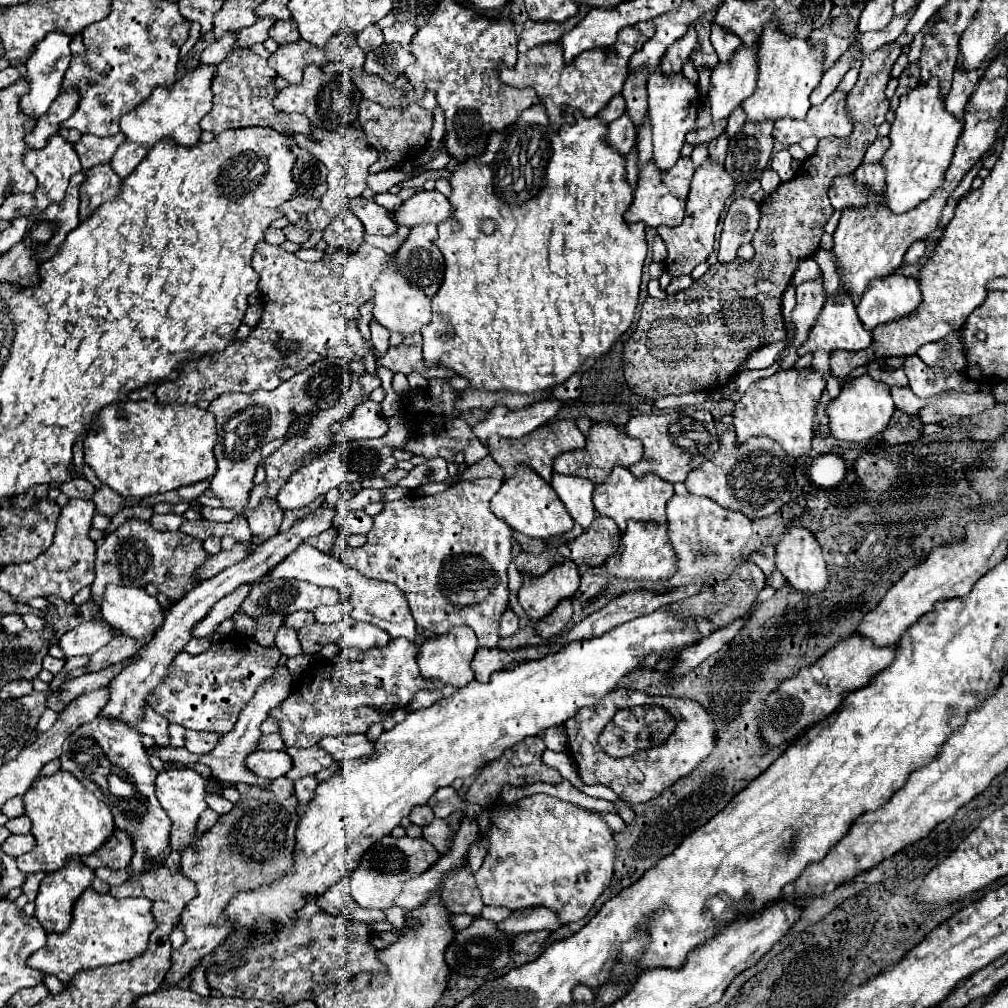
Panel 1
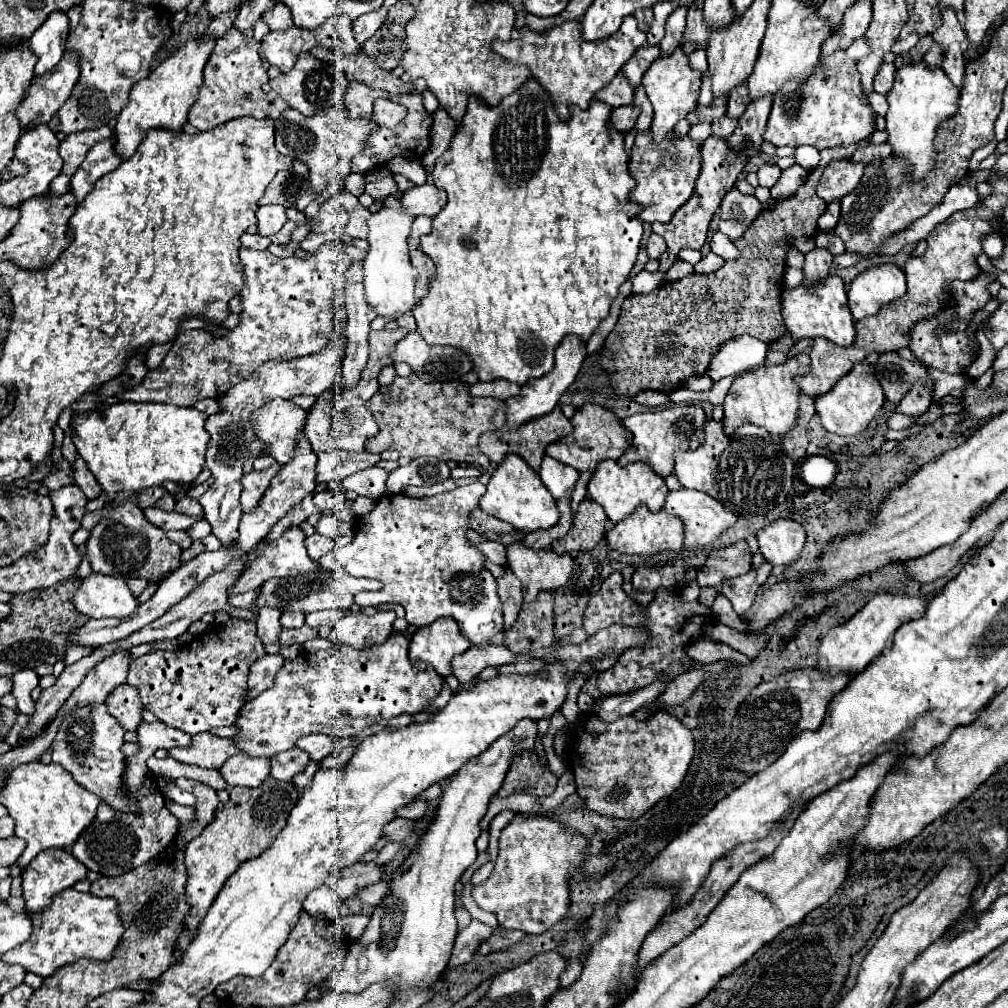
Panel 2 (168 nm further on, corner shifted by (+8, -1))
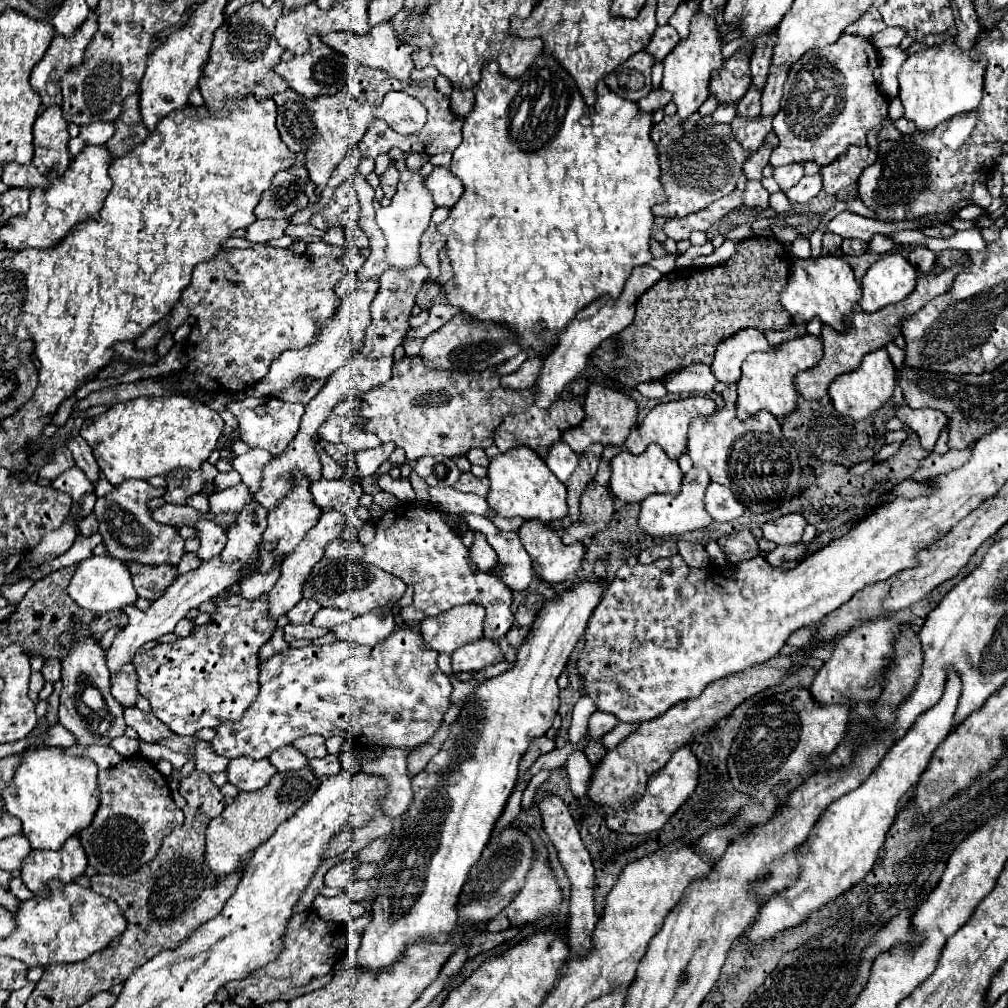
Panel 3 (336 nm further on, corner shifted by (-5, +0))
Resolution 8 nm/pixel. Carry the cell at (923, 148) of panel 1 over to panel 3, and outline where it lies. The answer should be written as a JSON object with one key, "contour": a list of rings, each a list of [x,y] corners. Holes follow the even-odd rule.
{"contour":[[[945,37],[941,45],[933,45],[909,55],[899,71],[899,99],[903,101],[905,117],[915,121],[917,129],[931,131],[935,125],[951,119],[955,113],[973,111],[981,101],[985,69],[987,59],[983,59],[983,55],[963,55],[955,45],[955,37]]]}

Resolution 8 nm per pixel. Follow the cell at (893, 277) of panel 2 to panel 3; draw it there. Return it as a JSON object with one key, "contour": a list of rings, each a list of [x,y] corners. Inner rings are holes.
{"contour":[[[883,255],[861,279],[863,295],[859,305],[863,311],[871,313],[885,305],[899,303],[915,289],[915,283],[915,267],[903,255]]]}

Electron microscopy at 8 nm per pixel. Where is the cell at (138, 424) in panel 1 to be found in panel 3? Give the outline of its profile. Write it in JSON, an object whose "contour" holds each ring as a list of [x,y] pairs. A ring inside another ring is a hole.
{"contour":[[[185,395],[139,397],[127,403],[115,403],[105,413],[81,427],[81,437],[93,449],[101,473],[111,485],[125,479],[149,479],[167,475],[171,469],[199,469],[223,433],[223,419],[207,405]]]}

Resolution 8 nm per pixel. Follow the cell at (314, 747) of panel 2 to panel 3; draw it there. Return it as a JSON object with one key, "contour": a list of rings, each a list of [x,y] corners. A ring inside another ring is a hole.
{"contour":[[[305,735],[295,739],[295,749],[299,749],[309,761],[315,757],[325,757],[327,749],[325,749],[325,739],[321,735]]]}

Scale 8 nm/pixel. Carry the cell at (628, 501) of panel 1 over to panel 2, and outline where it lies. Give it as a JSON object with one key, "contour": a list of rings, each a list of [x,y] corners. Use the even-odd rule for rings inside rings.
{"contour":[[[602,460],[592,474],[588,482],[588,494],[594,502],[598,502],[606,516],[616,524],[628,514],[632,514],[640,504],[648,506],[650,512],[658,512],[664,504],[664,498],[668,494],[668,488],[664,484],[664,478],[654,474],[654,470],[648,464],[628,464],[628,466],[618,466],[614,460]]]}

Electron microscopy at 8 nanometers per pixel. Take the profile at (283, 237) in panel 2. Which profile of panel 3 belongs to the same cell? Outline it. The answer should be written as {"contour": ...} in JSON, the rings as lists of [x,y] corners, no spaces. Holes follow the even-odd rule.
{"contour":[[[307,223],[307,225],[287,225],[285,235],[303,239],[303,237],[309,237],[309,235],[321,235],[321,231],[319,231],[319,229],[315,229],[311,223]]]}

